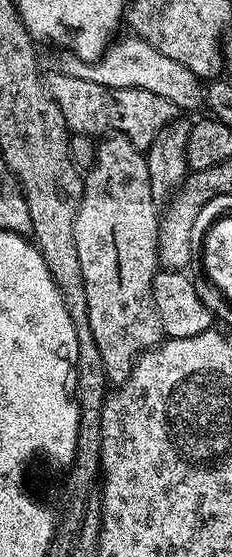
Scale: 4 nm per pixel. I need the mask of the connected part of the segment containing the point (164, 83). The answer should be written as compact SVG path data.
M126 34L126 37L115 39L112 47L103 52L96 62L69 58L60 65L61 71L71 75L72 78L88 79L89 82L100 83L108 88L127 90L126 88L139 88L142 92L154 96L158 100L172 102L180 110L186 108L202 108L204 104L204 84L188 66L180 66L168 54L160 54L156 46L138 39L133 34Z

